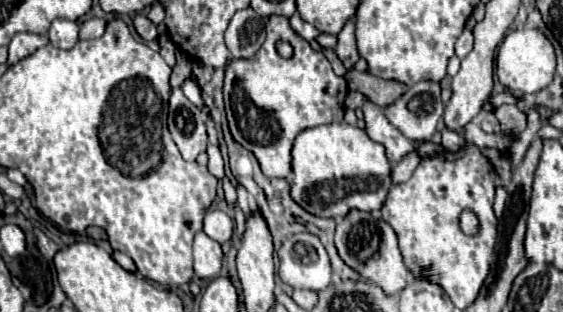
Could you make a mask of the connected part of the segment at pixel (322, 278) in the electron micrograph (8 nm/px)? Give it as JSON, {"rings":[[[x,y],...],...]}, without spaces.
{"rings":[[[312,234],[290,236],[278,250],[278,276],[292,288],[320,292],[330,286],[332,268],[322,242]]]}

